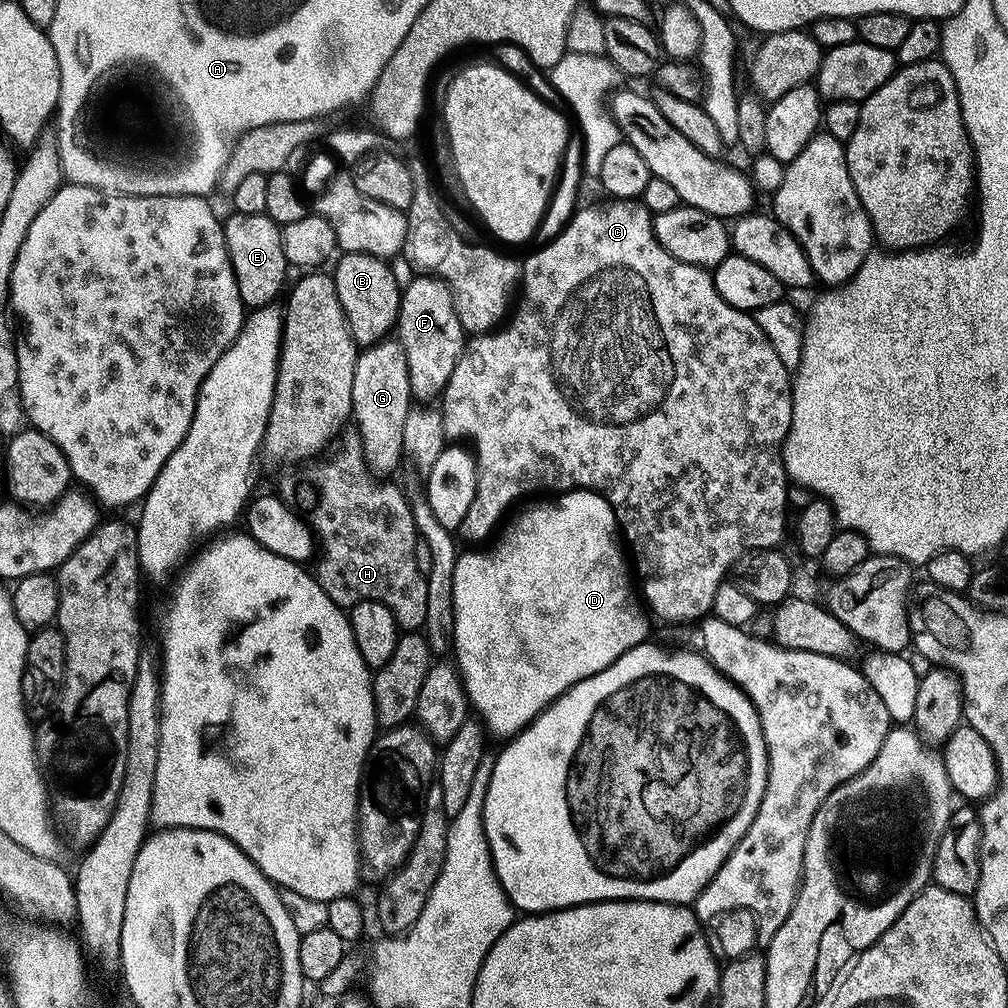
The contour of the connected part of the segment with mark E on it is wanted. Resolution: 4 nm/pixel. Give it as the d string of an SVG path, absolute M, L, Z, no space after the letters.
M233 211L229 220L223 221L224 241L228 257L234 270L234 278L238 282L238 294L242 298L245 309L255 310L267 308L273 303L276 295L286 288L284 279L290 273L290 265L286 254L282 254L281 225L265 216L264 213L242 214Z

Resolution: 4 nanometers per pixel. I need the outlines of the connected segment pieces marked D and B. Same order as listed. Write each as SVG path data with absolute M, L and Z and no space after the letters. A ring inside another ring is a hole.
M577 488L575 491L561 491L559 494L553 495L553 500L544 500L541 504L532 504L525 512L520 512L508 525L504 528L504 533L496 540L496 545L493 548L488 548L485 552L464 552L461 551L456 557L456 565L453 572L453 618L454 630L452 639L454 641L454 663L460 670L460 678L464 682L464 693L468 696L468 703L474 709L475 715L482 721L485 729L489 733L492 732L496 736L504 736L503 738L511 738L517 732L521 732L524 727L529 724L531 720L538 713L543 712L548 705L553 704L563 692L573 688L578 682L582 682L586 678L590 678L594 674L598 674L602 670L606 670L606 666L610 666L622 654L626 654L626 650L630 650L634 646L645 643L649 639L648 636L648 620L650 621L649 613L646 611L645 605L638 599L637 589L634 587L634 580L628 577L628 564L624 561L625 549L622 547L622 536L617 531L618 525L616 523L616 511L610 506L610 502L605 496L601 496L599 492L593 492L587 488Z
M344 252L335 264L336 272L333 271L331 277L353 340L357 345L367 346L385 339L396 327L402 291L402 285L392 273L391 263L365 252Z

